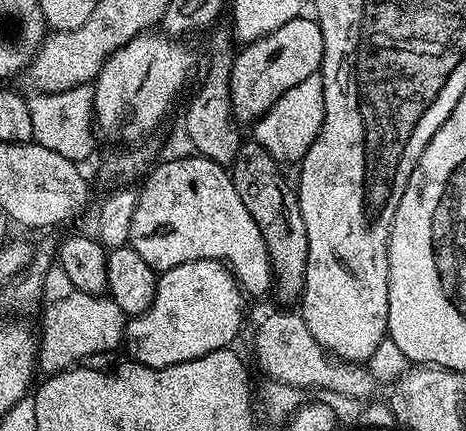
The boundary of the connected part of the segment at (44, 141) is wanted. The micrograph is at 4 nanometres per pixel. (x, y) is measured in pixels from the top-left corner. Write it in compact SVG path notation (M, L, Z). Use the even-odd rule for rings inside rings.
M76 84L62 92L37 92L28 97L31 110L31 130L33 140L55 154L74 162L82 162L93 152L93 132L95 136L95 117L93 115L93 84Z

